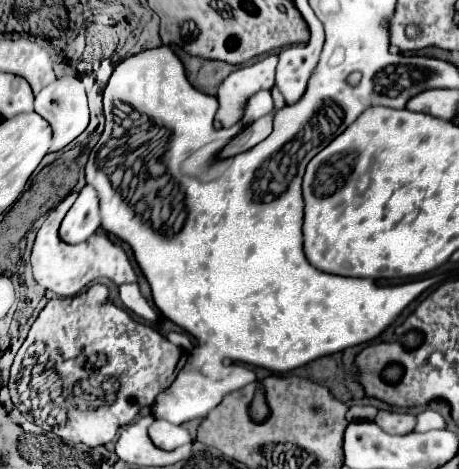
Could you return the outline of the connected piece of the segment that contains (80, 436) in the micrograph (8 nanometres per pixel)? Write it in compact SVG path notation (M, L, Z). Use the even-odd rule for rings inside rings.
M93 285L85 293L71 299L51 299L33 323L27 335L27 343L29 341L45 343L49 359L55 363L55 369L63 381L67 423L59 429L59 437L67 443L85 443L89 447L99 447L113 441L119 429L129 425L141 407L151 407L155 397L175 379L175 369L183 355L181 347L169 343L153 327L137 323L125 309L115 307L105 285Z

